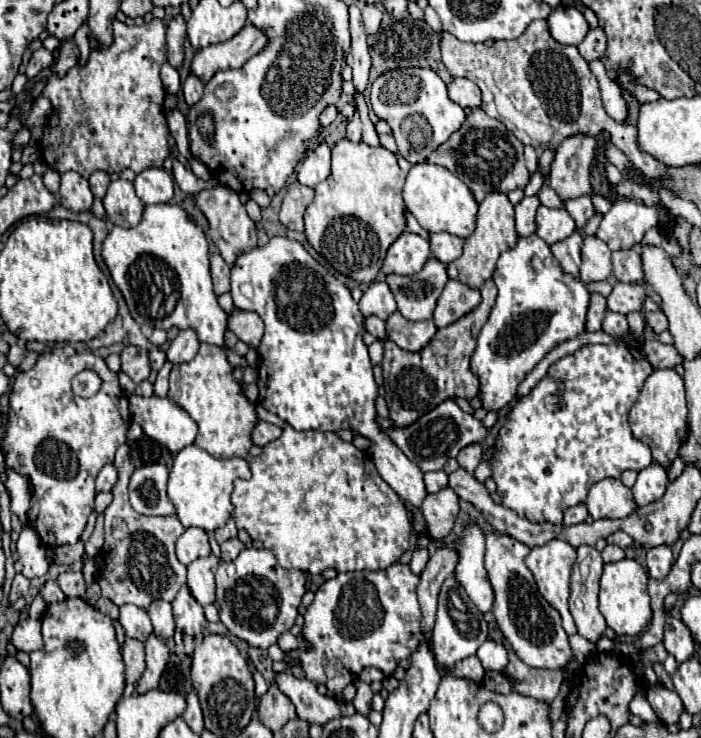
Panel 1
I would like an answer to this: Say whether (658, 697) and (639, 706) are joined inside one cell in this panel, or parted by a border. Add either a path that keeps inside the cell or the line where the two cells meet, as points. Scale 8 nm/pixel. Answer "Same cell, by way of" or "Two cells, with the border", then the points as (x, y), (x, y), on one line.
Two cells, with the border (646, 693), (647, 701), (650, 703), (652, 710), (654, 710), (654, 712), (658, 715), (659, 723)

